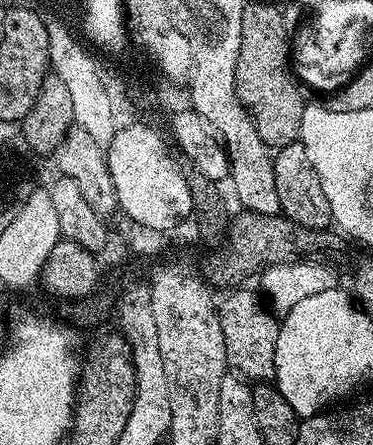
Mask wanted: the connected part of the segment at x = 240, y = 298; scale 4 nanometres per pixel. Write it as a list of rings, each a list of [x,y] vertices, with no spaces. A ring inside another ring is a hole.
[[[243,288],[232,289],[228,293],[232,294],[224,302],[222,299],[217,306],[221,332],[225,336],[227,364],[236,375],[242,376],[252,383],[263,384],[274,379],[277,373],[279,352],[277,336],[279,335],[280,319],[268,309],[264,299],[258,293],[255,295],[251,290],[239,289]]]

